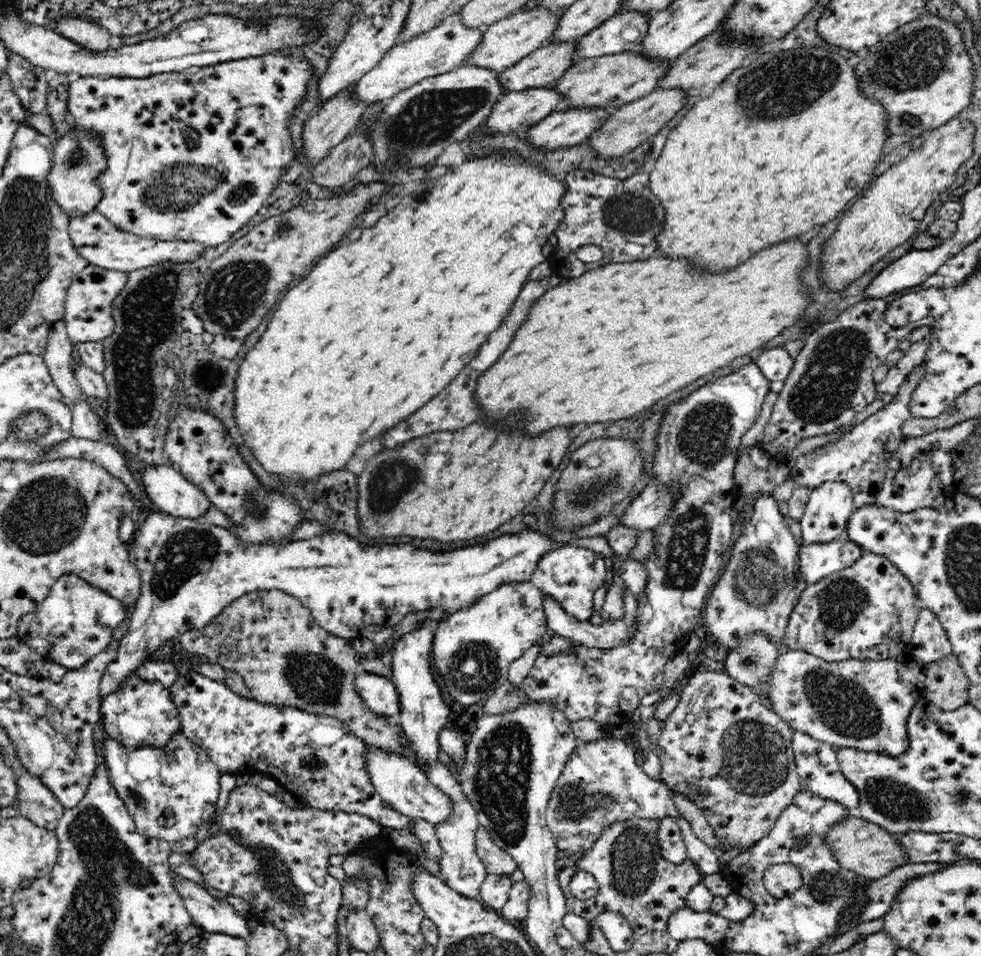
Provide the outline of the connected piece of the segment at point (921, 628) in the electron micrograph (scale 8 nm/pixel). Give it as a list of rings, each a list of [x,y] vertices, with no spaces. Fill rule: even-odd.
[[[921,606],[917,624],[914,625],[913,642],[907,652],[908,657],[918,661],[918,664],[928,666],[946,656],[950,657],[951,654],[950,639],[947,637],[946,629],[934,612]]]

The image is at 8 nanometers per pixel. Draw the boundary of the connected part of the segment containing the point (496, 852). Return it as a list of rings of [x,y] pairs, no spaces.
[[[479,826],[476,830],[476,854],[486,867],[487,874],[511,875],[517,868],[514,857],[511,857],[503,848],[492,842],[488,831]]]

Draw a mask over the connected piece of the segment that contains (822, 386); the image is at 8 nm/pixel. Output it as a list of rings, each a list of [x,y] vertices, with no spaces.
[[[900,294],[882,296],[879,298],[867,297],[861,301],[850,305],[844,312],[836,317],[834,321],[823,324],[820,328],[813,331],[806,340],[803,340],[802,347],[798,356],[793,362],[792,370],[785,380],[785,385],[778,394],[773,406],[770,418],[764,428],[761,441],[758,446],[770,452],[774,460],[785,460],[786,454],[790,452],[801,440],[809,436],[824,436],[832,434],[841,426],[846,426],[852,422],[857,412],[860,412],[872,404],[877,398],[875,392],[874,379],[872,372],[884,364],[886,356],[893,350],[898,350],[902,339],[908,338],[908,334],[915,328],[921,326],[932,326],[934,318],[927,317],[916,322],[909,322],[906,326],[894,328],[886,322],[884,314],[886,306],[890,306],[892,300],[900,298]]]

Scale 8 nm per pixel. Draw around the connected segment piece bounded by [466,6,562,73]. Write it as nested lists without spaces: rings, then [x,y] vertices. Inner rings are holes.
[[[522,7],[506,18],[498,19],[498,22],[483,28],[485,36],[482,38],[481,46],[466,65],[493,68],[496,72],[504,72],[534,50],[548,44],[558,30],[561,18],[562,12],[558,13],[550,7]]]

